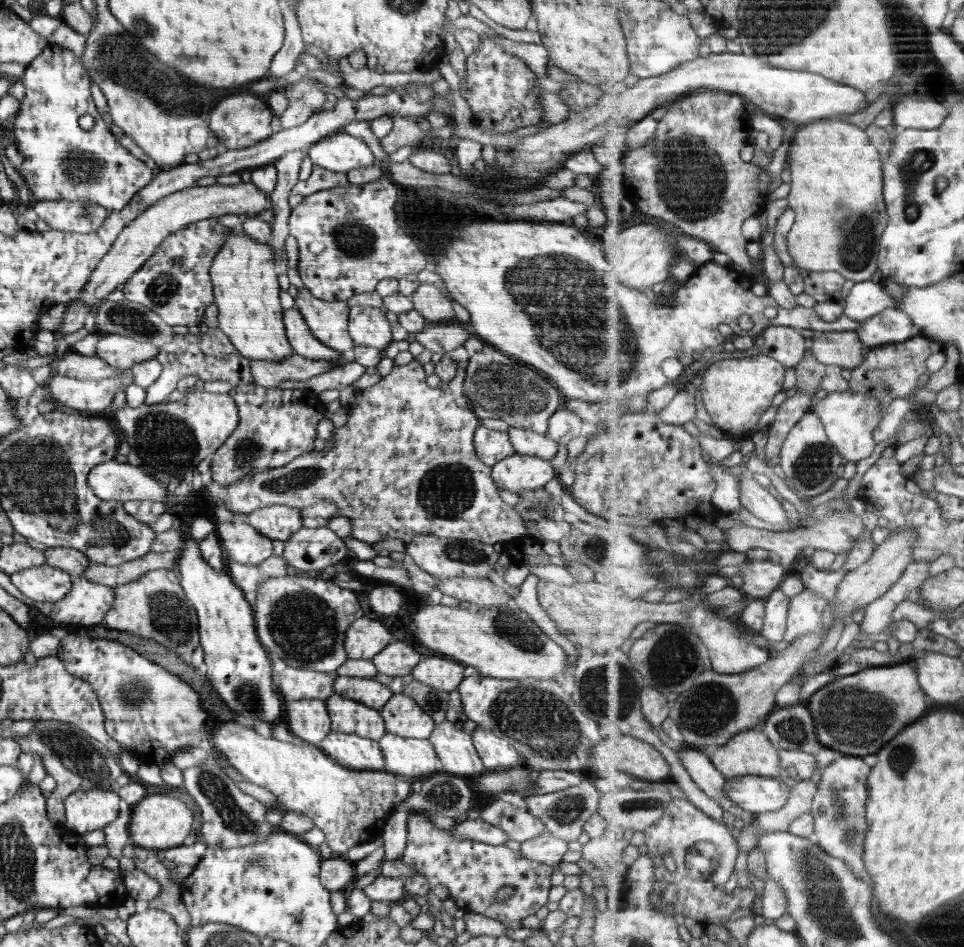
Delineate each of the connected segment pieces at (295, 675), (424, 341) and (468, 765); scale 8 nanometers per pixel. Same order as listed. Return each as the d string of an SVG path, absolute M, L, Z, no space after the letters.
M286 667L279 675L273 676L274 689L284 702L297 700L327 700L335 694L334 681L339 674L334 672L316 672L302 667Z
M445 323L428 325L423 331L415 334L416 341L432 350L433 353L449 353L451 350L463 346L472 335L464 325L459 323Z
M450 721L435 723L434 730L429 736L439 761L443 764L442 772L455 776L466 776L470 779L485 771L485 766L473 745L472 735L460 730Z

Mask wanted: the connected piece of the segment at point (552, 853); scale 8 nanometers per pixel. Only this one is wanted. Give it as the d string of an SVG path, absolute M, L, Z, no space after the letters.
M544 832L521 842L519 853L528 860L548 865L560 864L562 857L567 853L567 842L555 838L552 833Z

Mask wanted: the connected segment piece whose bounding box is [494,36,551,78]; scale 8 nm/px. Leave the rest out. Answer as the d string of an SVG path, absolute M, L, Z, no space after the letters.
M499 36L494 37L494 41L510 55L524 61L536 78L548 78L547 71L551 61L542 44L524 44L524 42L514 42L509 38Z

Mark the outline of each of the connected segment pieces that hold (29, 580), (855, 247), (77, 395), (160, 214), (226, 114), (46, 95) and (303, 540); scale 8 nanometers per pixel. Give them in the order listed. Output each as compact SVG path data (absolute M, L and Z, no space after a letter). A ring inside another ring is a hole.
M46 564L16 572L10 578L18 591L36 602L56 602L64 598L73 585L72 576Z
M826 118L808 124L810 126L798 129L798 136L794 136L796 140L789 151L788 165L793 175L792 191L788 197L789 210L798 215L797 223L789 234L792 254L808 272L837 270L852 278L852 284L872 280L881 270L883 236L892 222L885 193L885 160L882 152L872 142L867 129L852 122Z
M124 369L119 377L84 381L54 374L48 381L47 388L48 396L60 405L101 414L111 406L113 398L123 386L127 388L133 383L131 369Z
M252 181L241 182L234 185L219 185L203 187L190 187L182 189L178 192L173 192L164 198L158 200L152 206L149 206L140 216L137 216L132 222L128 223L128 226L124 230L120 231L117 239L114 241L110 252L107 252L96 265L96 268L92 271L90 282L81 290L81 294L78 295L78 300L82 304L88 306L88 311L92 306L100 306L104 300L108 298L108 294L115 290L118 284L124 284L133 274L136 272L142 264L146 262L155 252L160 243L170 234L180 230L187 224L198 222L199 220L206 220L211 216L214 218L224 216L225 214L237 214L238 216L245 216L247 214L254 214L268 210L271 208L271 195L267 195L263 190L260 190Z
M230 96L212 108L209 116L210 130L218 137L218 146L225 150L238 150L254 146L261 140L266 140L272 133L271 108L258 96Z
M49 43L42 54L26 67L19 80L24 84L26 94L14 120L14 143L24 157L24 163L17 172L38 201L89 200L110 212L121 211L143 186L150 184L154 170L135 158L116 140L108 121L102 117L92 99L92 84L87 71L74 53ZM84 114L90 114L96 121L90 130L78 125L78 118Z
M327 526L303 527L284 542L283 558L287 565L315 575L330 565L342 562L347 552L344 540Z

